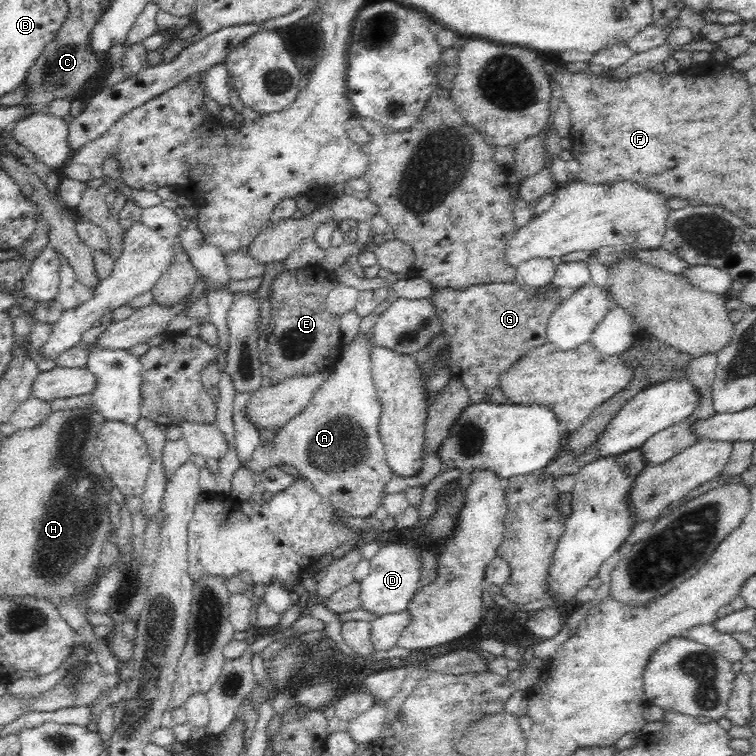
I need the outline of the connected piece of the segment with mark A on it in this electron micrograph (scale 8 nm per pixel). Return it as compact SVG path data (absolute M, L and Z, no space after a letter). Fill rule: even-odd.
M358 333L349 343L343 345L340 358L334 368L329 372L326 382L318 386L308 406L292 417L278 434L258 445L254 450L252 458L241 464L250 473L258 473L270 467L277 467L276 464L289 464L298 470L299 474L308 479L316 492L332 505L332 507L346 513L354 518L370 517L383 505L385 499L384 486L393 477L393 470L387 463L384 443L380 438L380 414L381 404L378 400L378 391L372 378L372 361L370 361L370 350L374 348L375 342L366 333Z

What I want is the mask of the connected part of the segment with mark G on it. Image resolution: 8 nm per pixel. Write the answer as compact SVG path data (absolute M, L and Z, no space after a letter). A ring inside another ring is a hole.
M498 282L490 284L478 284L456 290L453 288L434 287L429 301L434 305L436 314L440 317L444 334L448 336L449 366L453 378L459 378L470 393L470 404L478 402L487 402L486 392L492 388L499 388L500 374L506 372L510 366L514 366L522 356L528 354L528 350L546 344L546 328L548 321L554 310L562 302L558 287L555 285L548 290L539 290L539 288L530 287L526 284L519 285L512 282Z

